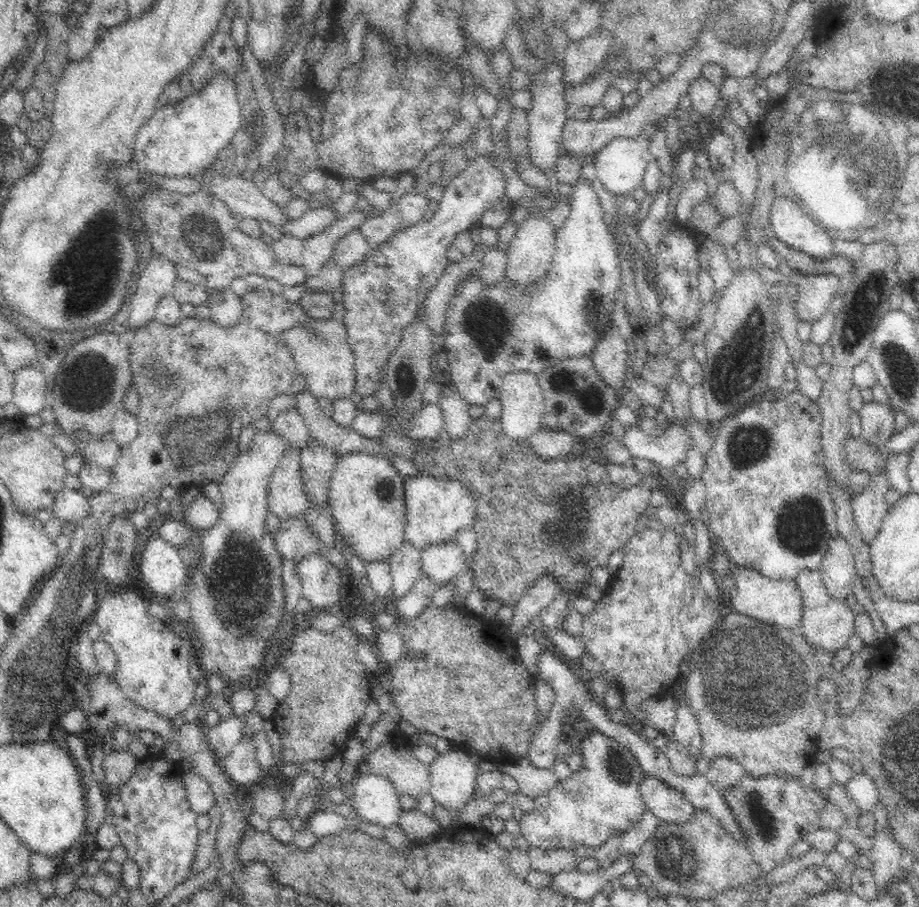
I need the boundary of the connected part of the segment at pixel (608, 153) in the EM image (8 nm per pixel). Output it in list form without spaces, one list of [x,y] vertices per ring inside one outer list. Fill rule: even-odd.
[[[641,137],[615,138],[595,154],[595,180],[613,196],[630,196],[642,184],[646,164],[651,159],[648,144]]]

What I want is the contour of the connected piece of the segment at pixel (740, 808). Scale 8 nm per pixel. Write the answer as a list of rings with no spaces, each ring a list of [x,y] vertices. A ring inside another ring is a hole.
[[[746,773],[735,785],[719,789],[726,809],[734,815],[741,844],[764,877],[773,874],[783,864],[794,861],[794,846],[811,833],[823,830],[822,812],[830,803],[825,789],[818,781],[805,786],[800,777],[782,773],[758,778]]]

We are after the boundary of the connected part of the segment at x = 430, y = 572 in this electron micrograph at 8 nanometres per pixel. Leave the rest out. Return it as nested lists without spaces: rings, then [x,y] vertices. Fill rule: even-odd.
[[[456,540],[434,543],[421,551],[421,570],[438,586],[454,582],[466,570],[465,555]]]

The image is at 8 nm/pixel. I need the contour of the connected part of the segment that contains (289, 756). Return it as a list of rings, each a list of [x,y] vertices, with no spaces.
[[[348,624],[338,627],[331,634],[323,633],[307,625],[293,638],[293,647],[287,656],[282,657],[278,666],[283,666],[290,674],[292,694],[278,705],[270,718],[270,725],[276,727],[281,740],[281,756],[283,762],[300,766],[312,760],[332,760],[343,756],[348,740],[352,740],[358,722],[372,697],[372,685],[369,673],[357,657],[360,637]]]

